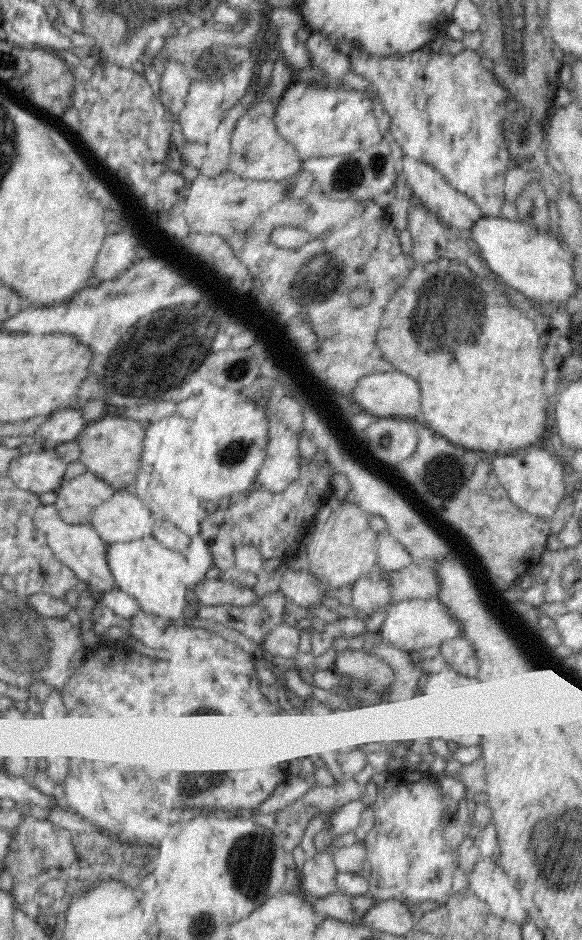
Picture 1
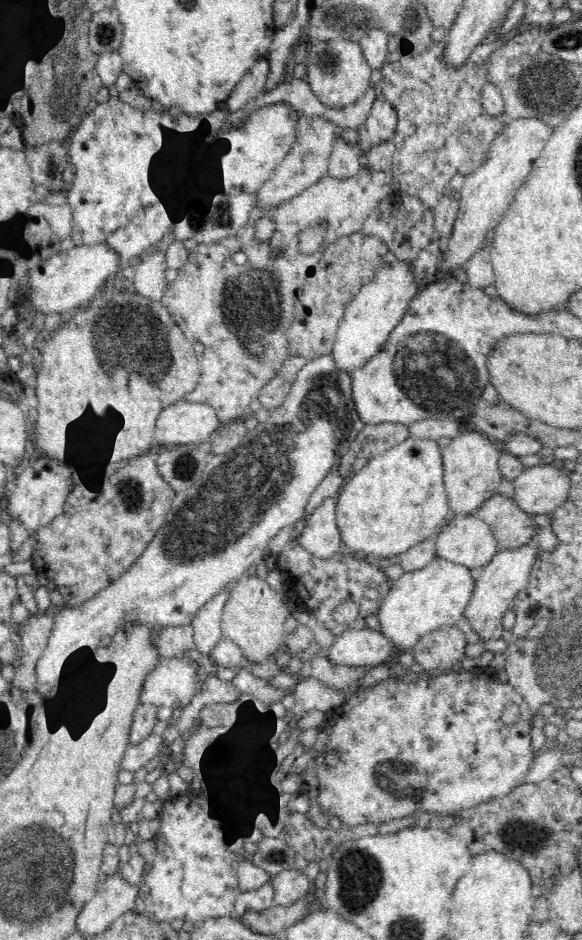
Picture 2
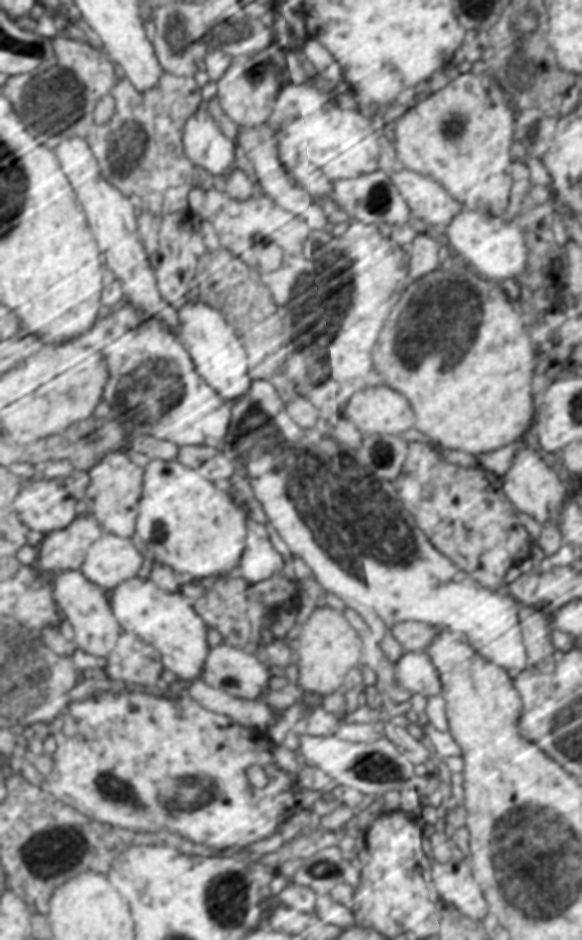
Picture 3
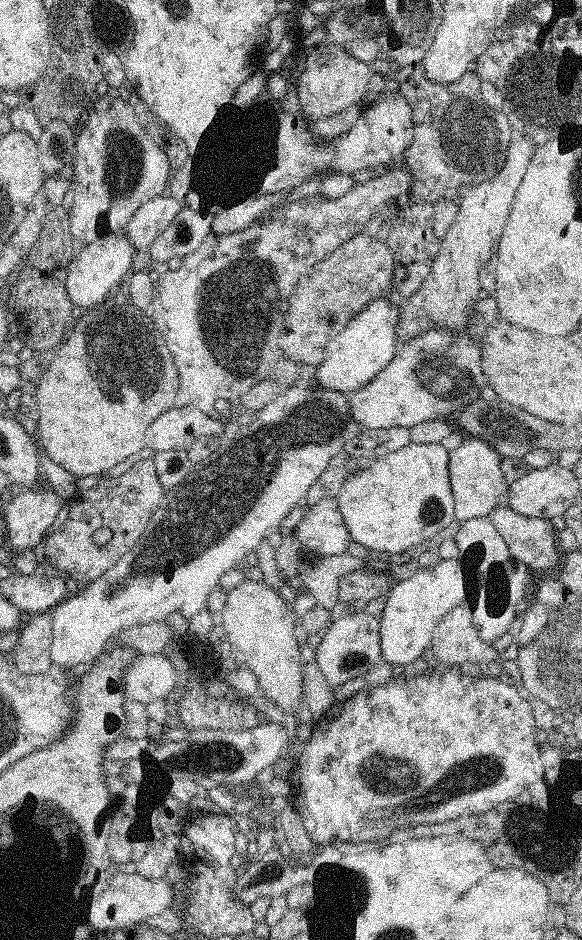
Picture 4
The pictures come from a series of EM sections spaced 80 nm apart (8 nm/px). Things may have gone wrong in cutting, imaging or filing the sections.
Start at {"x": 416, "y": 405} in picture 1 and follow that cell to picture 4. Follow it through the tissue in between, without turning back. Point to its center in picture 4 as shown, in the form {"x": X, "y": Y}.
{"x": 175, "y": 429}

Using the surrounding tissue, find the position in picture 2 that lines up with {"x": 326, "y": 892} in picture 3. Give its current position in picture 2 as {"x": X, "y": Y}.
{"x": 268, "y": 880}

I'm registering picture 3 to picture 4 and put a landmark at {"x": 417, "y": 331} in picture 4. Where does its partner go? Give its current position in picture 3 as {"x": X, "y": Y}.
{"x": 172, "y": 347}

